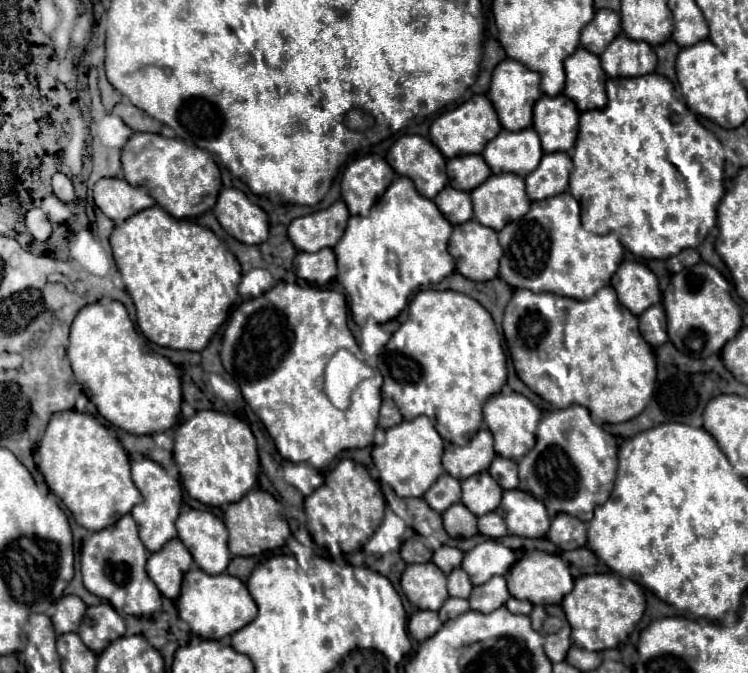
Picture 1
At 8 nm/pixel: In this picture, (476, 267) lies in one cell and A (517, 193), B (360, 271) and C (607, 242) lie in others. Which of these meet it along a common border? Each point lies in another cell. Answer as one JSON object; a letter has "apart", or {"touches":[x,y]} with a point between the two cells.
{"A":{"touches":[485,225]},"B":{"touches":[448,251]},"C":{"touches":[502,253]}}

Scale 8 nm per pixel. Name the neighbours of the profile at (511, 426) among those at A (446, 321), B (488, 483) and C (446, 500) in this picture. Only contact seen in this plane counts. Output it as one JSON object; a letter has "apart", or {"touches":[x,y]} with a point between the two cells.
{"A":{"touches":[486,401]},"B":"apart","C":"apart"}

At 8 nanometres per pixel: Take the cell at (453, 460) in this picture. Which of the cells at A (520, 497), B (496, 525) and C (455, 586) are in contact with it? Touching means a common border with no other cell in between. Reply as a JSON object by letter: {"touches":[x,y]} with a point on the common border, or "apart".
{"A":"apart","B":"apart","C":"apart"}

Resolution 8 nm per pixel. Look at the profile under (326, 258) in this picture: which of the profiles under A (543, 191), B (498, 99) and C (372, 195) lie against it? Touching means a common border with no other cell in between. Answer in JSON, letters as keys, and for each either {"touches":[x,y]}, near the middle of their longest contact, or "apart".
{"A":"apart","B":"apart","C":"apart"}

